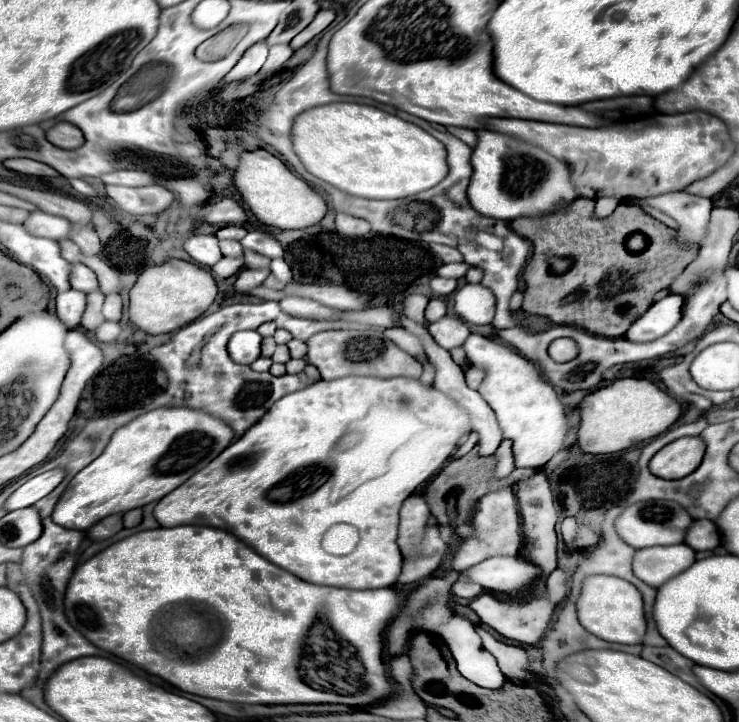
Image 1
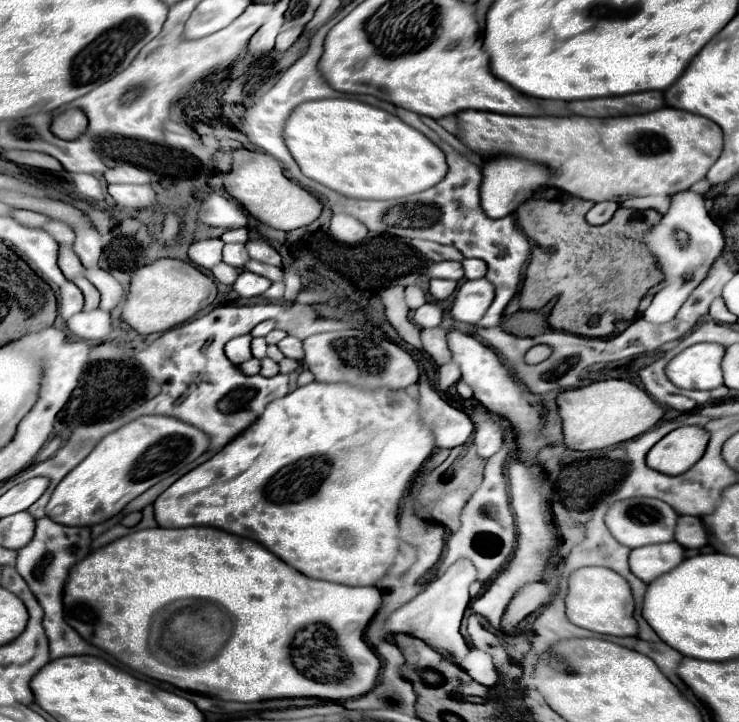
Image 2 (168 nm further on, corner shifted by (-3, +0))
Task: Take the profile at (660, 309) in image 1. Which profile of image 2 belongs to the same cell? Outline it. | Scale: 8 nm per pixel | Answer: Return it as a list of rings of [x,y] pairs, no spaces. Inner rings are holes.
[[[681,191],[671,197],[671,207],[665,213],[665,217],[651,229],[651,233],[645,239],[649,251],[659,259],[661,269],[665,273],[665,287],[655,293],[651,305],[645,309],[643,317],[649,323],[663,325],[669,323],[679,307],[685,303],[687,295],[703,281],[703,275],[707,275],[711,261],[715,261],[715,255],[723,251],[723,233],[719,225],[709,217],[709,211],[705,207],[703,195],[697,195],[693,191]],[[677,237],[687,237],[685,245],[679,243]]]

